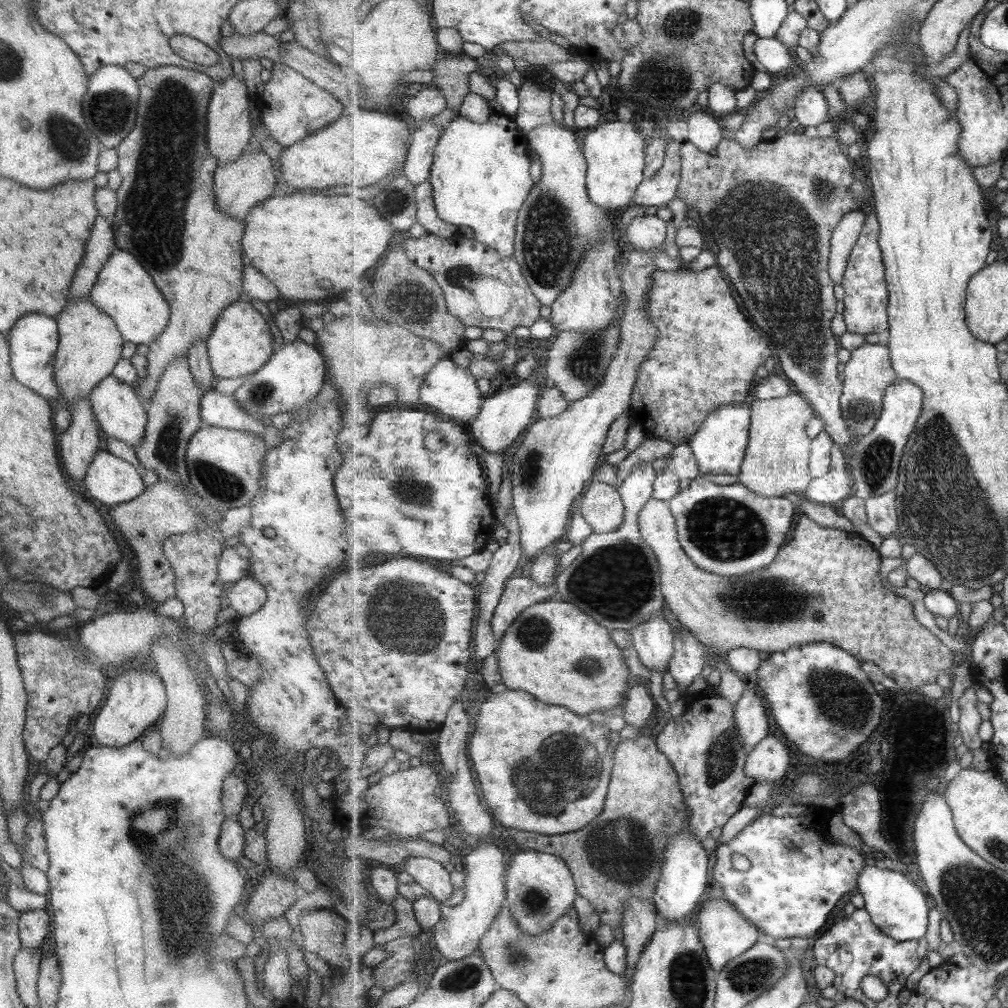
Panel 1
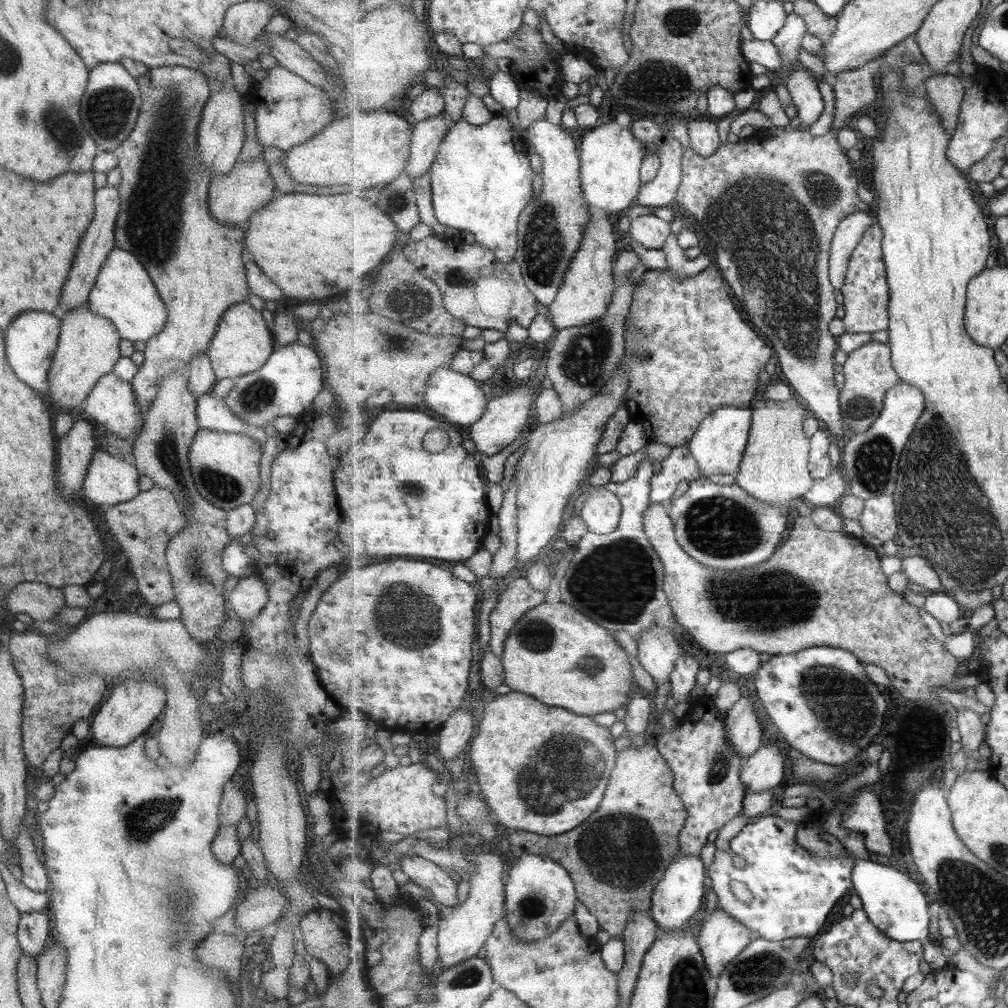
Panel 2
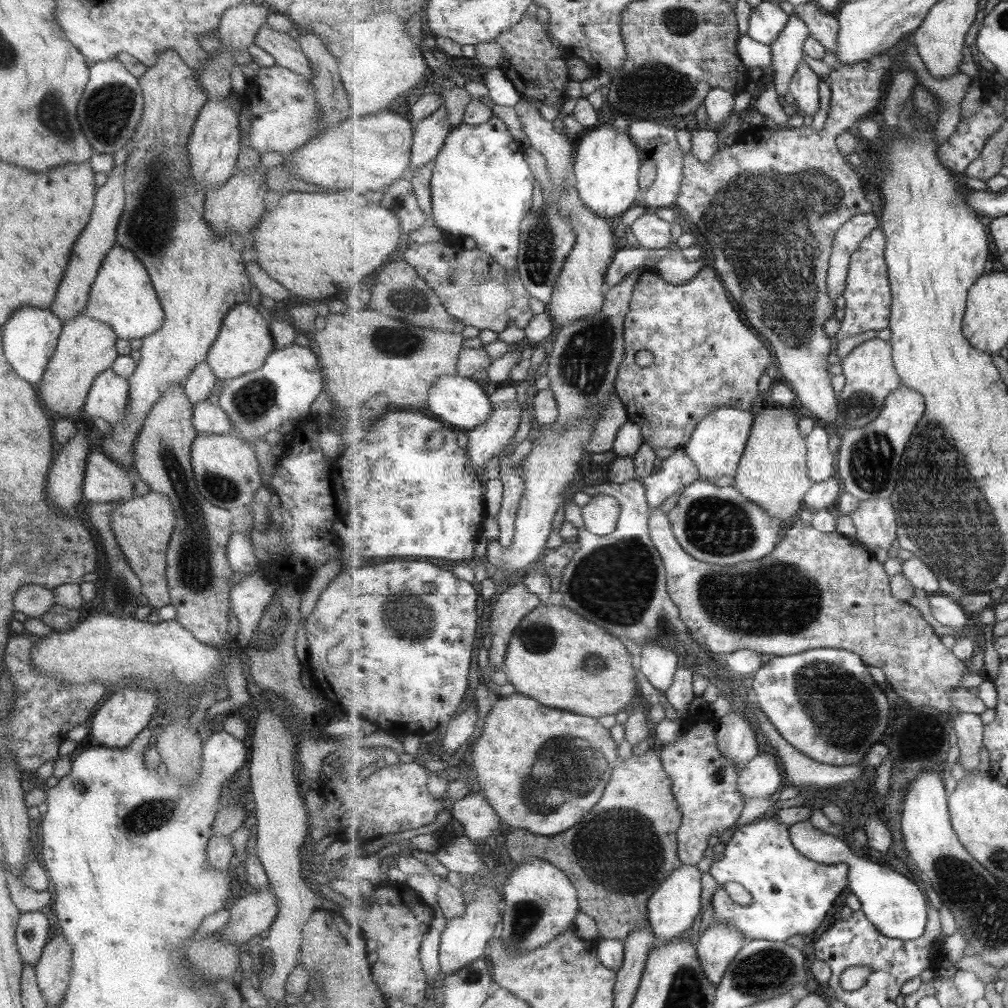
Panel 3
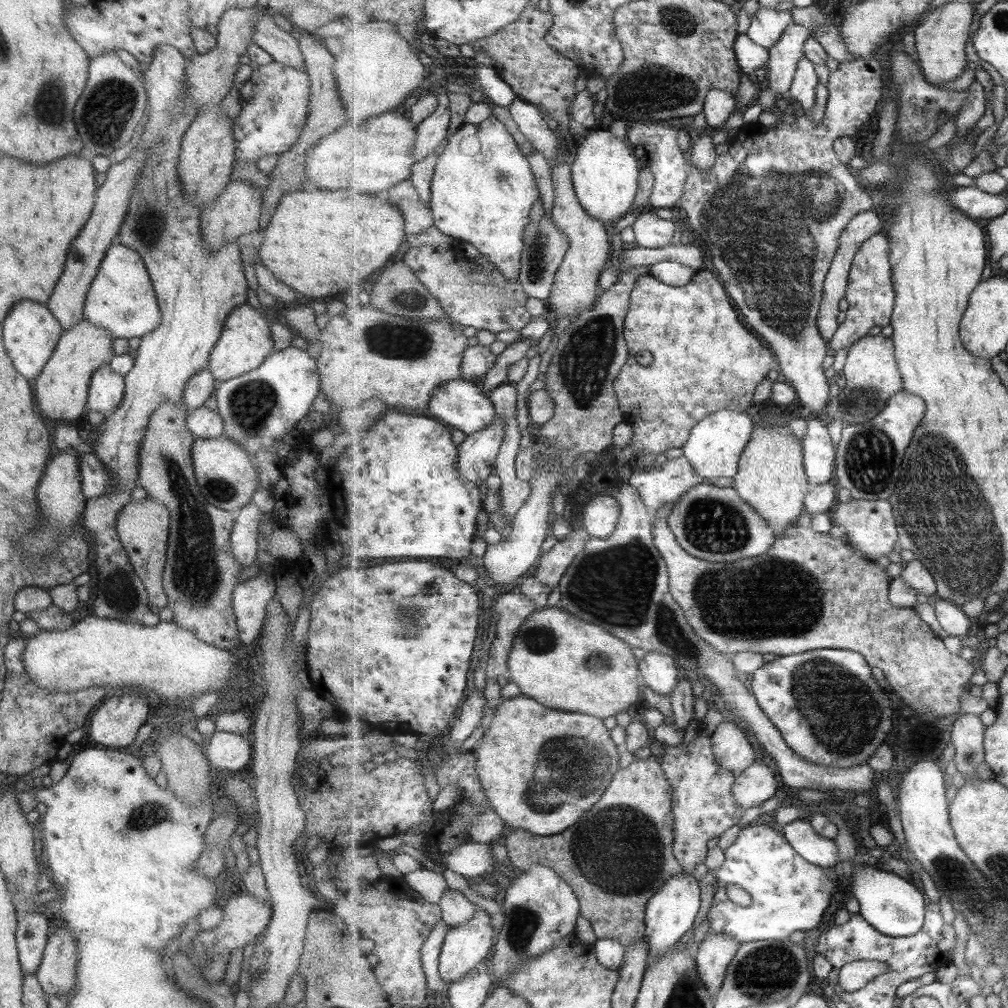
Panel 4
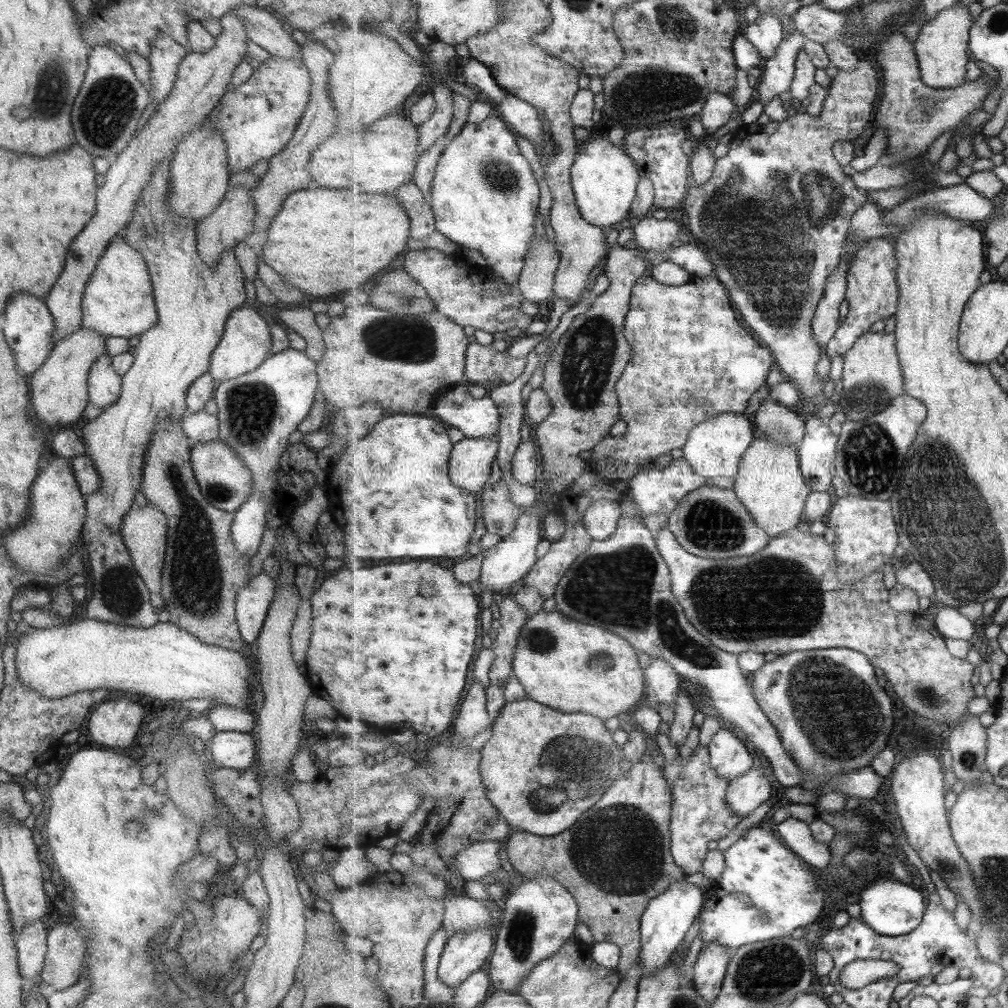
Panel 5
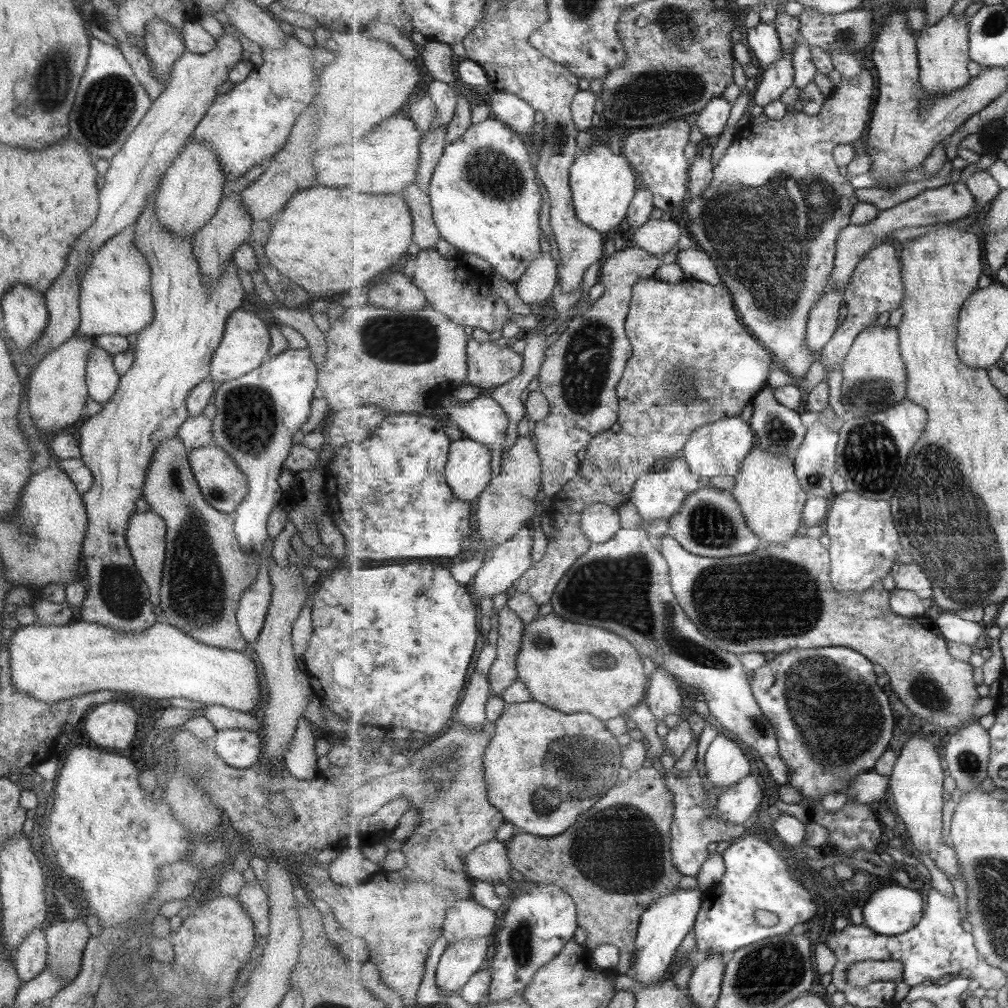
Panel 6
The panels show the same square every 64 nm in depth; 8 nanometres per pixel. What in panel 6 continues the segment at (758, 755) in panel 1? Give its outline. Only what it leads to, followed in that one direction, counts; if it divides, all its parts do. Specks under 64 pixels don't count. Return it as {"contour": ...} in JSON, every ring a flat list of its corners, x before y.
{"contour":[[749,775,735,786,723,789,716,806,717,811,721,813,721,819,741,828,741,825,753,818,761,800,763,789,759,782]]}

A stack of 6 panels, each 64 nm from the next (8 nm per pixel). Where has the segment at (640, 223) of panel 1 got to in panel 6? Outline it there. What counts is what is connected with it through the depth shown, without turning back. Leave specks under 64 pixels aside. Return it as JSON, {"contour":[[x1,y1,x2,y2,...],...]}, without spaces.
{"contour":[[651,219,647,224,634,229,635,246,661,257,671,252,681,238,681,226,672,220]]}

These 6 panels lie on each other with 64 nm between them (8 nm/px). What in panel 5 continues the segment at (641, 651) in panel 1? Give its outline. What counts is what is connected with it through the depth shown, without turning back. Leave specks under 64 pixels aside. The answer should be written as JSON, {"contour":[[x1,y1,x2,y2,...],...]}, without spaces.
{"contour":[[651,658,645,672,646,695,650,708,657,711,661,704,667,704,675,710,676,700,680,695,682,676,662,658]]}

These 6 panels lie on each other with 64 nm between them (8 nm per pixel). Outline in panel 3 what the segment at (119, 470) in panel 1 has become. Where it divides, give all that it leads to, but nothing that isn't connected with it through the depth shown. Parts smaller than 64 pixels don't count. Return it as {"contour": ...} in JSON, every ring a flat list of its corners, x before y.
{"contour":[[102,452,87,453,82,497,94,502,121,502,133,497,134,468,121,467]]}

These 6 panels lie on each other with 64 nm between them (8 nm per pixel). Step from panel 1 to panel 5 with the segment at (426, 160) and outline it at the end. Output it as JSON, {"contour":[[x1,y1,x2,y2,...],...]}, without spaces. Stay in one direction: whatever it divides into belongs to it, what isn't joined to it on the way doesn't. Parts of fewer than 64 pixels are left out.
{"contour":[[439,81,432,95,435,97,436,114,425,124,418,127,420,132,420,150,433,148,441,138,445,138,454,119,454,92,444,82]]}

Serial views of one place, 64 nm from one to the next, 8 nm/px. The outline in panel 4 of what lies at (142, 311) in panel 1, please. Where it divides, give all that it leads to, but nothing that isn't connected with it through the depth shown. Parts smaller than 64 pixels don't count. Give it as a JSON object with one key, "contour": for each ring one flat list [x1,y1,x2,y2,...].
{"contour":[[114,241,107,247,102,260,89,283,82,318,105,329,114,338,141,338,152,332,160,323,161,313,143,259,134,250]]}

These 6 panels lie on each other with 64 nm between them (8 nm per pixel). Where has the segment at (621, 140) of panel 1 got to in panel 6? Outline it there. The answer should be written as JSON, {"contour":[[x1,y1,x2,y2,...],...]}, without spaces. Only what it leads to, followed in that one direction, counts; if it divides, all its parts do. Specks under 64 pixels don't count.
{"contour":[[594,144,579,153,570,176,573,200,580,221,601,234,614,235,619,224,627,220,629,207,639,189,638,175,633,172,628,157,622,153,613,154,613,150,606,144]]}

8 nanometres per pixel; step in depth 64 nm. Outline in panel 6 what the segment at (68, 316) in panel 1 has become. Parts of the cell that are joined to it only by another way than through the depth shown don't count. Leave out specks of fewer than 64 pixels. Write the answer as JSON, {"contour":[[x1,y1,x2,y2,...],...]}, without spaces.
{"contour":[[76,334,48,353,32,369,26,380,26,400,29,416,41,435,46,432,59,432,61,428,77,422,81,414,85,413,85,401,88,398,84,382,85,364,93,346,97,346,93,336]]}

